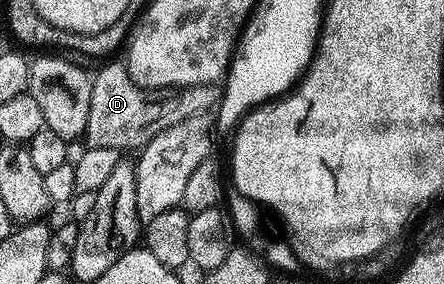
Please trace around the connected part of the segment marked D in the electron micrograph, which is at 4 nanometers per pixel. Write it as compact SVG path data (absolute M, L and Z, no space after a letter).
M121 61L102 66L92 78L92 100L88 108L88 122L84 133L87 147L137 151L147 146L160 129L158 110L146 103L143 87L137 86Z

